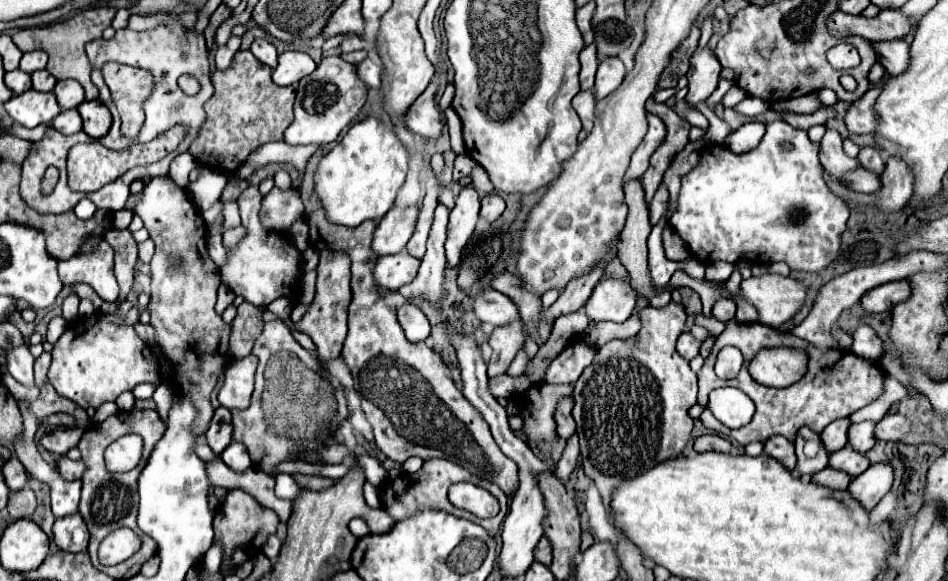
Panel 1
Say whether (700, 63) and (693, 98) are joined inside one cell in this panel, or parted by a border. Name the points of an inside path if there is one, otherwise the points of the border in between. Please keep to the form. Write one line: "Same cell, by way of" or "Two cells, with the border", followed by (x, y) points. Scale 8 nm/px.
Same cell, by way of (700, 81)

